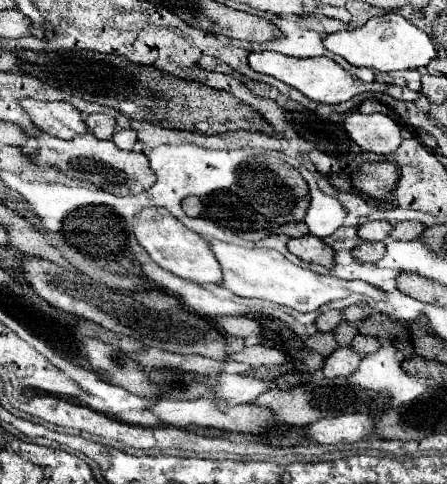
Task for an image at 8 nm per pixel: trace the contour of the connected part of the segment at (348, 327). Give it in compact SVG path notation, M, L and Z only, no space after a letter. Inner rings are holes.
M343 321L343 323L341 323L333 333L335 333L335 339L339 341L339 345L345 347L345 345L349 345L349 343L355 339L355 335L357 335L359 331L357 331L357 327L355 327L353 323Z

